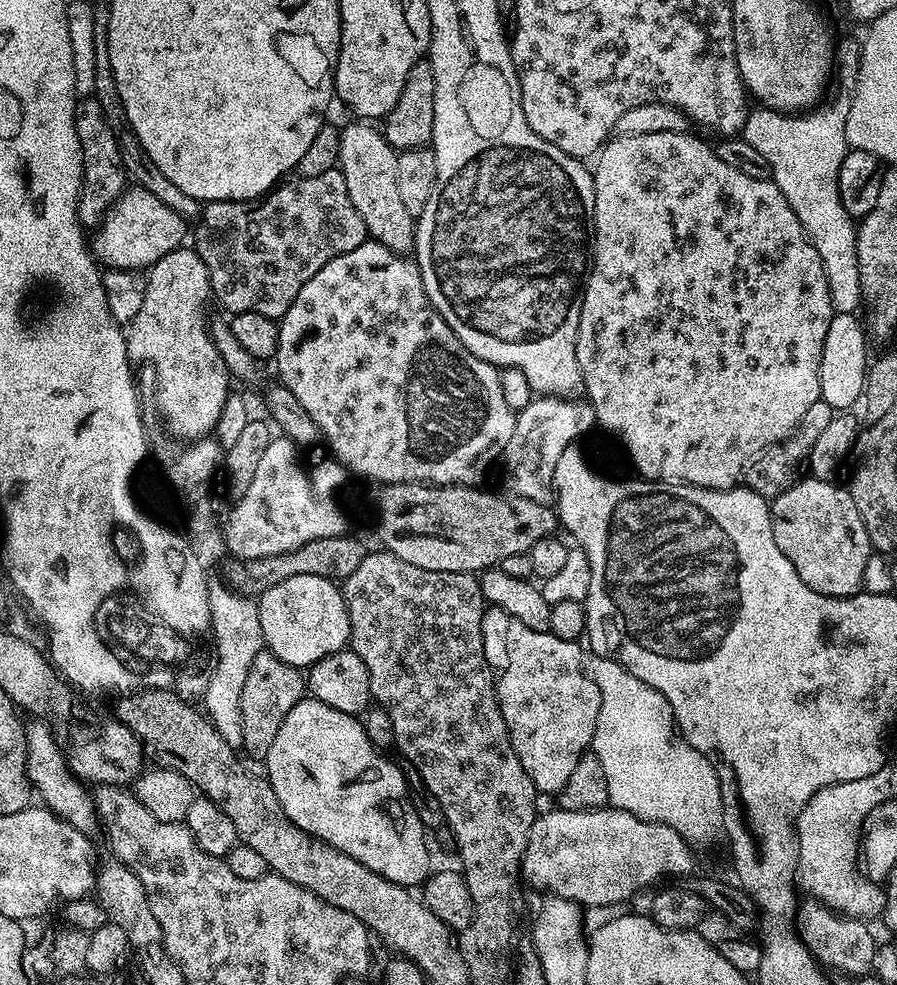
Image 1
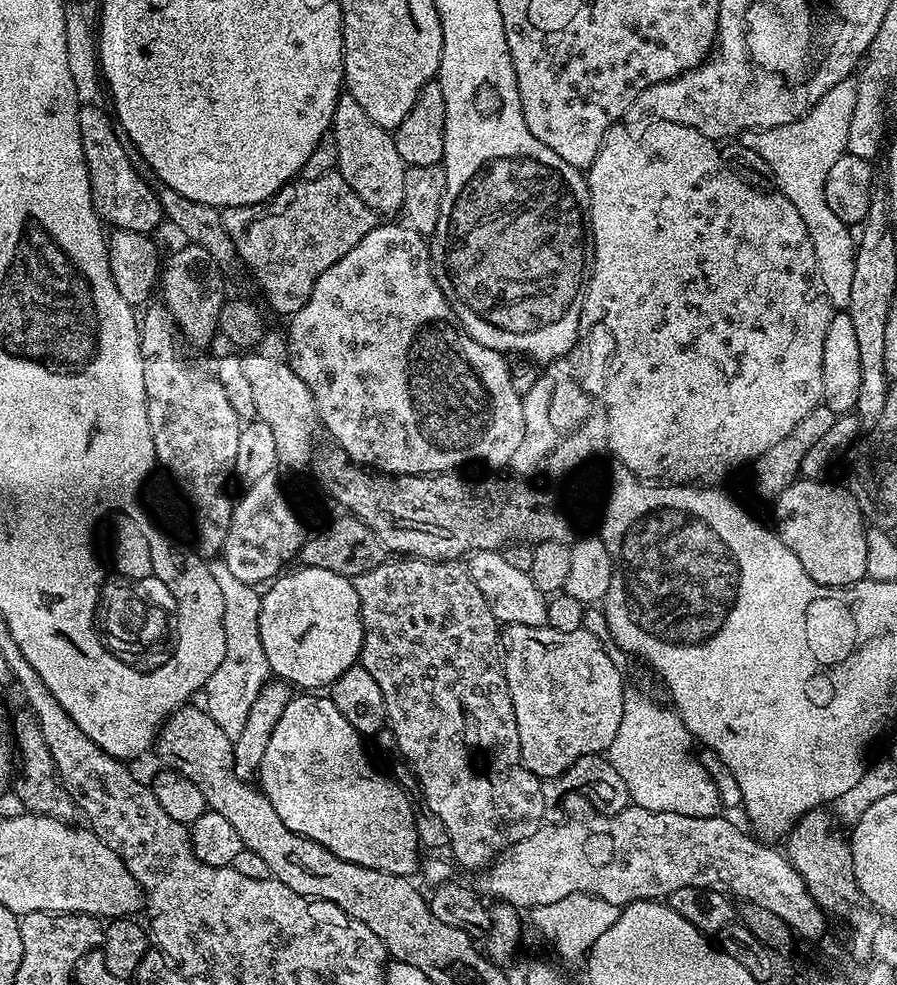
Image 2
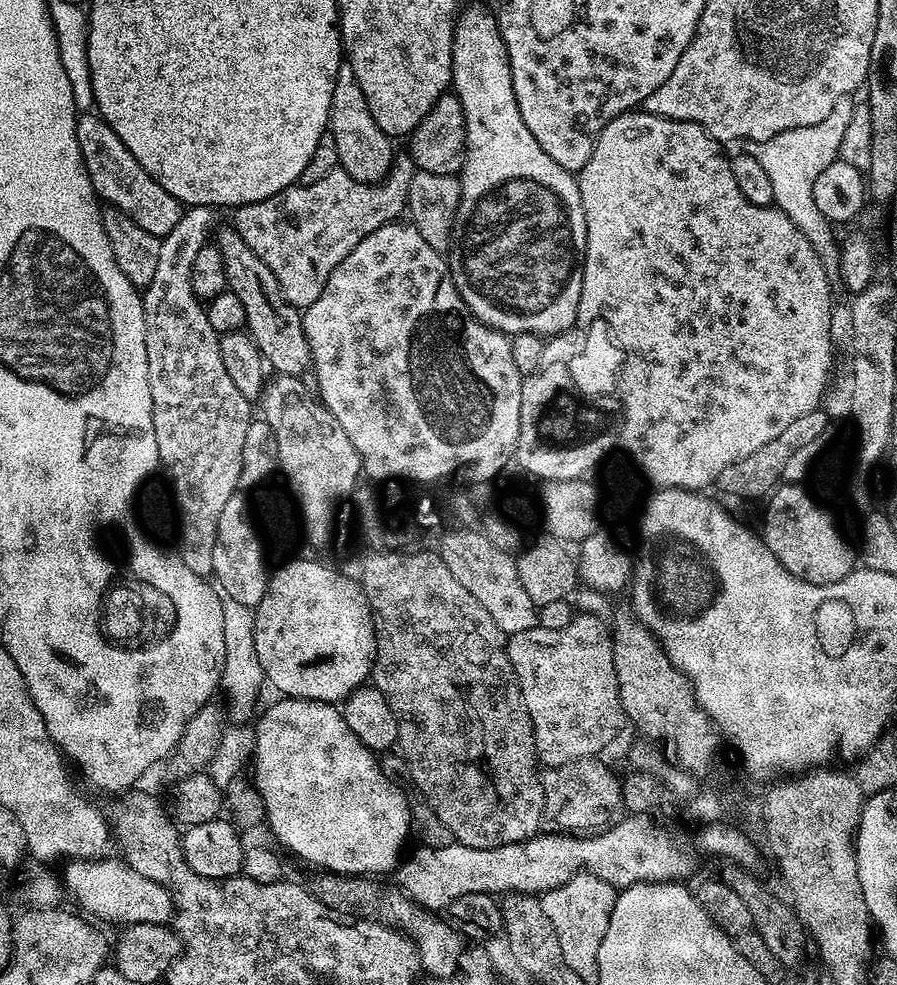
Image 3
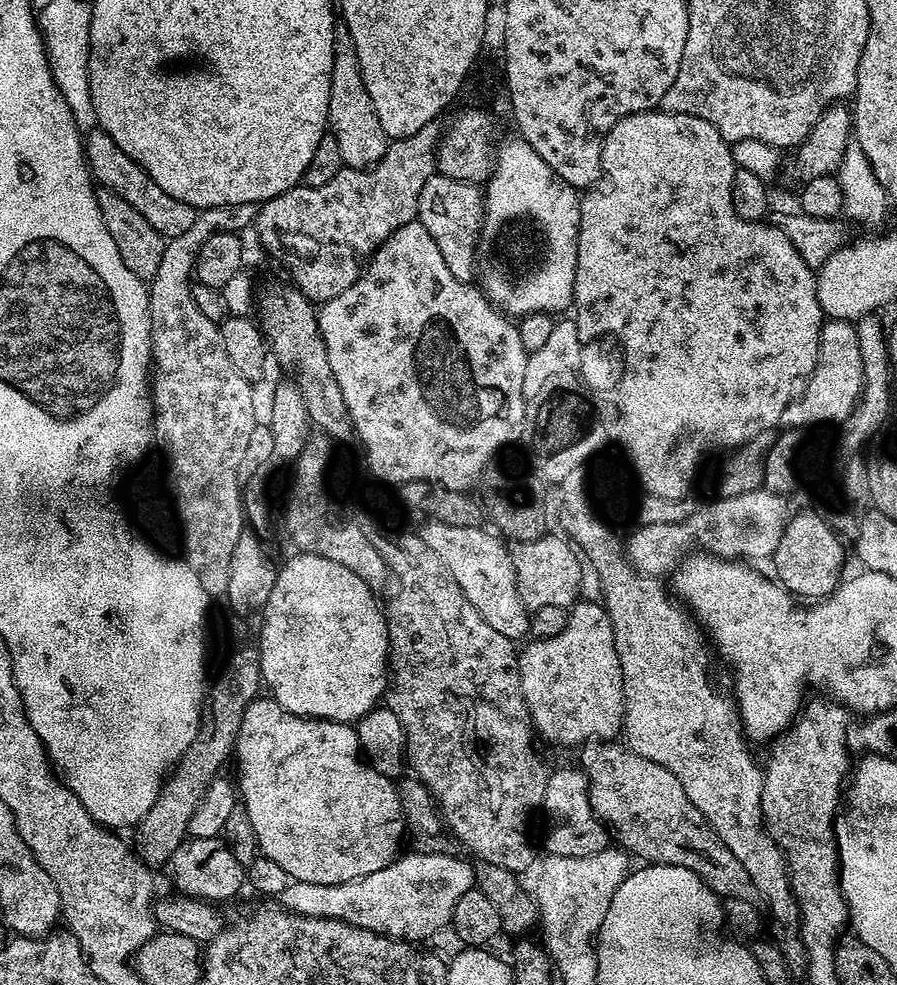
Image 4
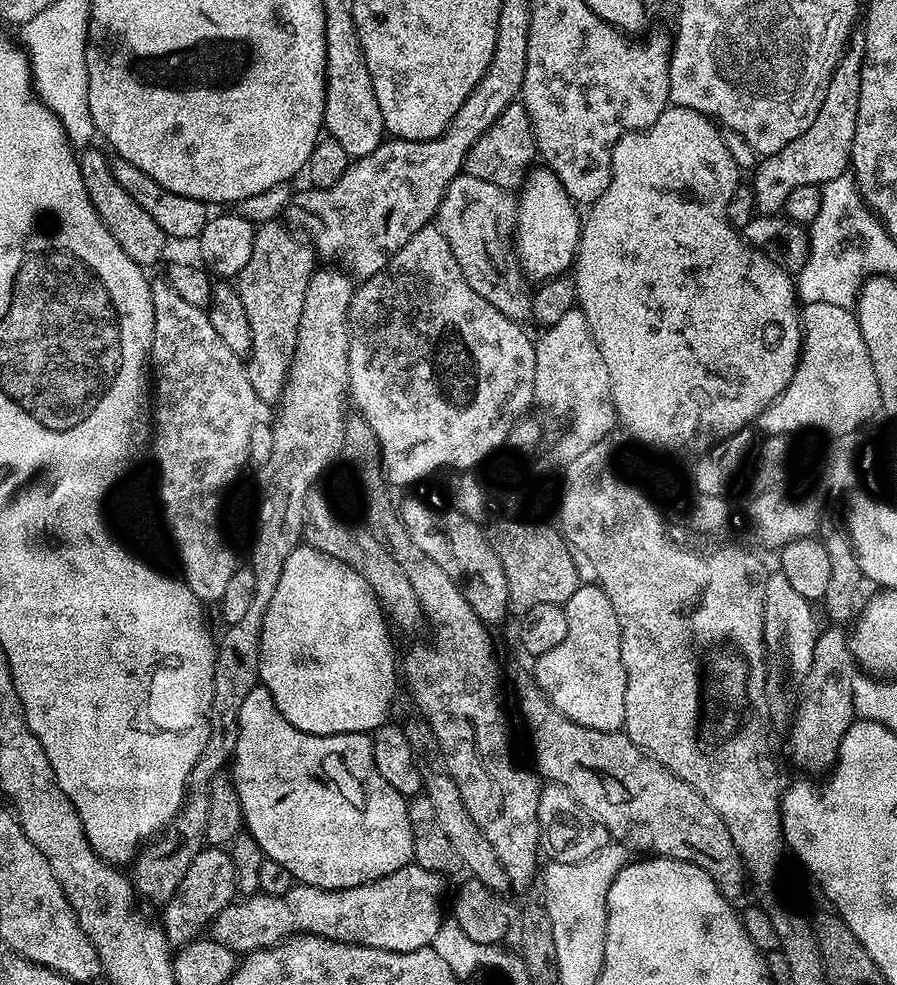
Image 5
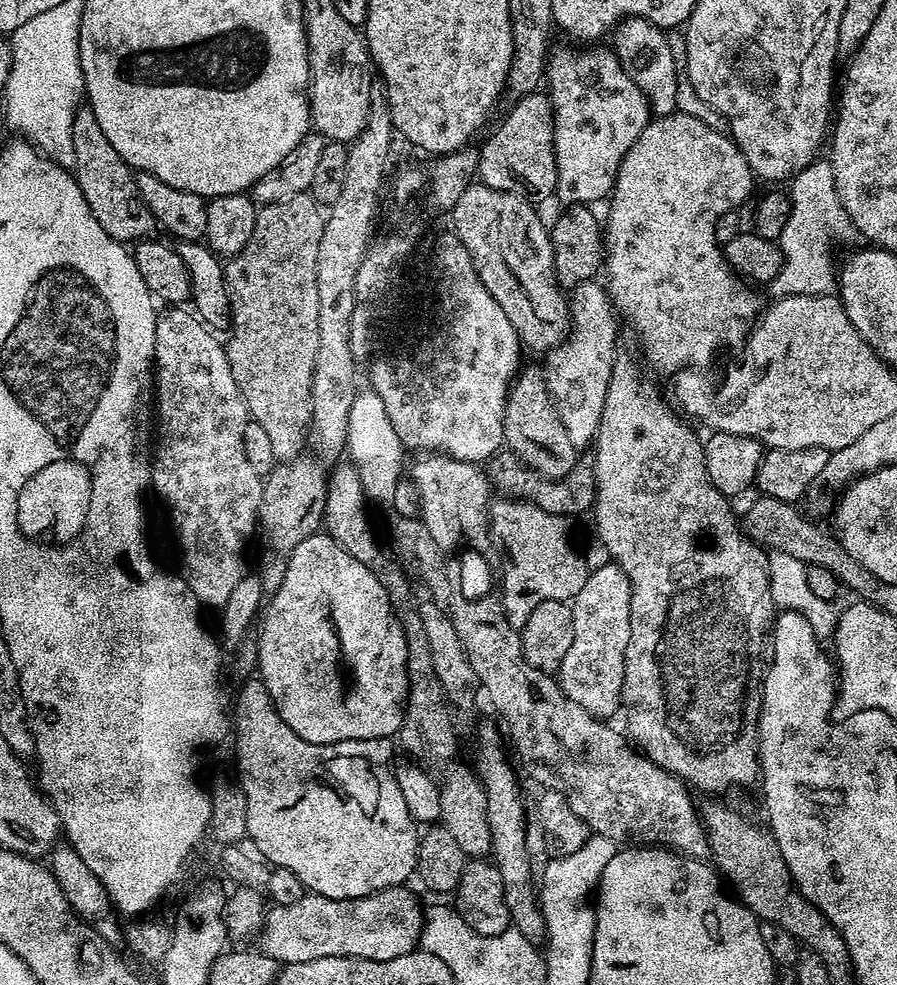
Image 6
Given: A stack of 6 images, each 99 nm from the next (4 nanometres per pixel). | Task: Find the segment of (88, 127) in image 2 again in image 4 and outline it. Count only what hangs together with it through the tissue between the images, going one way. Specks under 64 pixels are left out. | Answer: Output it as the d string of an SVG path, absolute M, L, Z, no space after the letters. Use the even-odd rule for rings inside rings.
M103 130L93 131L89 136L92 137L89 140L87 137L86 140L86 159L91 165L90 171L93 177L103 187L119 190L120 196L126 198L126 202L130 202L130 206L134 206L134 210L138 210L138 214L142 214L146 222L150 222L150 226L154 226L154 230L158 230L160 235L168 240L186 234L186 230L194 226L197 209L190 207L186 202L176 200L173 196L166 195L158 185L149 183L148 175L137 171L136 163L129 160L127 154L114 142L114 138L110 138ZM104 164L109 164L116 172L111 172ZM144 184L148 184L148 192L140 192Z

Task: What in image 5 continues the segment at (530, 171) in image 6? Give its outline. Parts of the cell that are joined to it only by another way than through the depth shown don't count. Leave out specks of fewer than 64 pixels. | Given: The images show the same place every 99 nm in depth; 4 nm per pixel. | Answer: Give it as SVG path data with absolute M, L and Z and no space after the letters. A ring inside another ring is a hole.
M517 102L506 106L506 110L498 114L494 126L490 126L490 130L481 134L474 146L470 146L468 156L464 160L464 172L474 178L482 178L482 182L494 182L494 186L499 188L516 190L523 185L537 156L536 135L532 133L528 112L523 103Z

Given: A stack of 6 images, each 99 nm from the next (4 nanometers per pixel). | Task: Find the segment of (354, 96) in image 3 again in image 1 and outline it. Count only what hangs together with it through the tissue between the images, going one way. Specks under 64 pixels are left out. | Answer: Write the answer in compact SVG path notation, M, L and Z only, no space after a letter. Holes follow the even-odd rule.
M356 123L360 124L348 124L340 128L340 162L338 167L344 176L346 190L350 194L350 202L354 202L354 210L358 210L371 239L386 246L391 252L411 253L416 243L416 224L410 210L406 210L406 205L402 202L398 191L397 149L392 148L390 142L386 142L383 131L375 123Z

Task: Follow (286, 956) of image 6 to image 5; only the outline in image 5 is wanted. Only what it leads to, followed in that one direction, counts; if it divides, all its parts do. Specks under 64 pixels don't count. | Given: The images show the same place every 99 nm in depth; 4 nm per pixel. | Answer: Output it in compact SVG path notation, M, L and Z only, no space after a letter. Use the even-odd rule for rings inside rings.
M413 862L386 878L371 880L368 884L353 888L318 888L297 883L284 895L272 896L260 892L227 904L212 919L210 938L214 942L222 942L222 946L237 954L272 948L293 935L328 937L338 942L370 946L391 952L418 950L431 945L434 934L438 934L441 924L446 919L444 880L445 877L441 873L431 872Z

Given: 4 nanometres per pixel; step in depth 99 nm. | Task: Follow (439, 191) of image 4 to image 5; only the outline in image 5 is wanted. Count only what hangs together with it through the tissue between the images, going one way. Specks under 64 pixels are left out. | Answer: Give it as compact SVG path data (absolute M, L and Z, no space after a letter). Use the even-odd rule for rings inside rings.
M467 174L458 175L454 182L450 182L434 221L435 227L442 230L446 242L450 242L450 250L454 250L454 258L458 258L462 274L466 282L470 282L470 290L474 290L474 294L482 294L482 298L486 298L490 306L506 314L506 318L524 322L524 319L527 321L532 314L532 292L527 288L529 285L515 251L510 250L510 238L516 235L517 223L518 200L511 191L494 186L494 182L482 182L482 178Z

